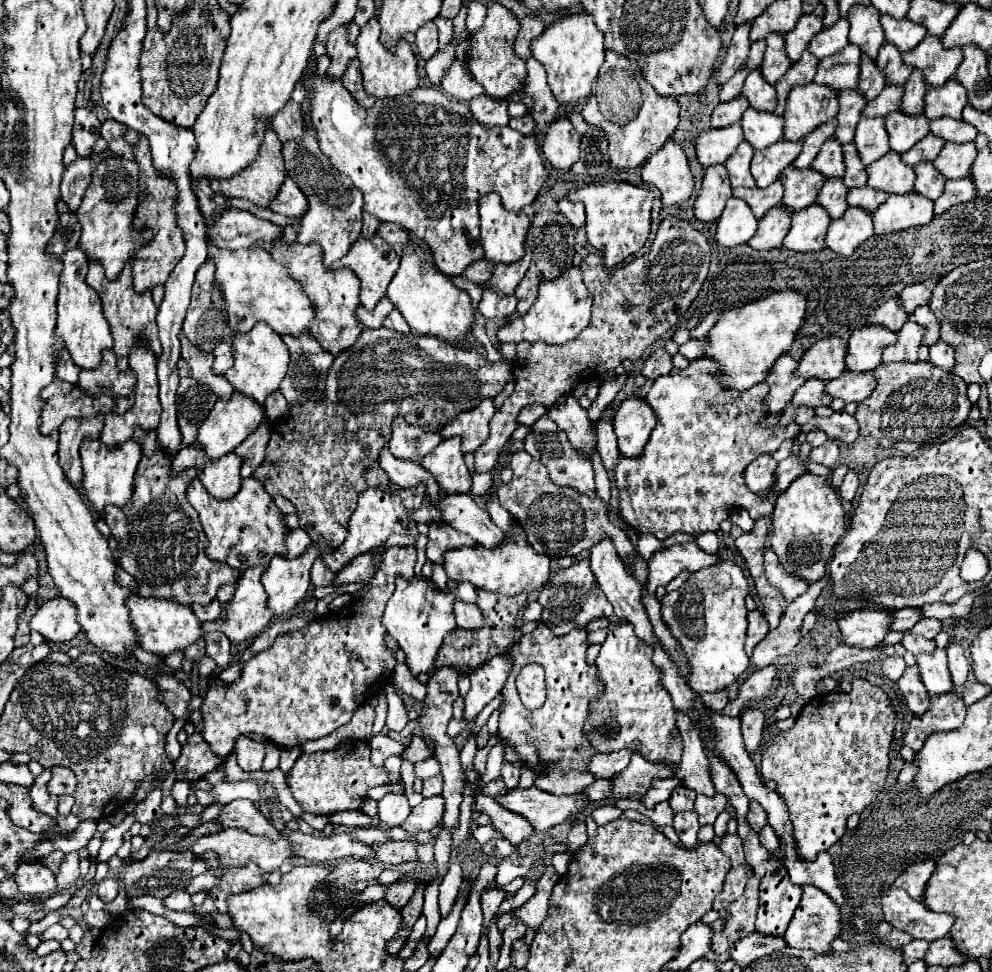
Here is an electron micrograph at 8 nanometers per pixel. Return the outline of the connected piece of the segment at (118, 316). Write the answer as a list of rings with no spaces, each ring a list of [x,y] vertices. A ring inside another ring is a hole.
[[[91,263],[89,273],[87,273],[87,283],[99,293],[99,297],[103,301],[103,313],[105,313],[105,319],[109,321],[109,325],[111,325],[111,333],[113,333],[113,339],[115,339],[113,351],[115,351],[115,357],[117,357],[119,371],[129,369],[127,355],[129,355],[131,347],[135,343],[139,343],[139,341],[145,341],[147,347],[155,353],[155,357],[159,357],[161,355],[161,343],[159,343],[159,337],[157,337],[157,323],[155,323],[157,307],[155,307],[155,303],[151,299],[151,291],[147,291],[147,293],[135,293],[133,291],[131,263],[125,263],[119,277],[113,279],[113,281],[109,281],[105,277],[103,267],[99,263]]]

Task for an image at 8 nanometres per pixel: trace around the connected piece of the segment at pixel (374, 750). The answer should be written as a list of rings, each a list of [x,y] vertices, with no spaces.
[[[383,733],[373,735],[369,745],[371,745],[371,761],[375,765],[383,765],[383,759],[387,759],[389,755],[405,751],[405,745],[401,745],[399,741],[395,741],[395,739],[391,739],[391,737],[383,735]]]

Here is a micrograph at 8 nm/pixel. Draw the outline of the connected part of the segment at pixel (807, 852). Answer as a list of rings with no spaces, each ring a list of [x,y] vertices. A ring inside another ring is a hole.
[[[855,677],[851,681],[851,693],[819,693],[815,695],[795,719],[795,725],[789,731],[781,731],[773,745],[763,753],[761,761],[761,777],[765,781],[777,781],[777,793],[783,795],[791,821],[793,835],[797,839],[799,857],[811,861],[817,853],[827,851],[833,843],[837,843],[847,827],[847,817],[853,813],[861,813],[869,803],[875,801],[877,793],[885,785],[887,769],[889,769],[889,751],[895,741],[895,725],[897,715],[893,711],[893,703],[889,695],[871,685],[867,679]]]

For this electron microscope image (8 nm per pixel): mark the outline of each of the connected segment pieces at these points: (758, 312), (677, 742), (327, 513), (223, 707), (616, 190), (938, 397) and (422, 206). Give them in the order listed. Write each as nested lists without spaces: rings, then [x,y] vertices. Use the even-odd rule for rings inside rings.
[[[795,289],[775,291],[763,299],[723,311],[715,327],[709,331],[707,357],[713,357],[721,365],[721,385],[727,389],[745,391],[767,379],[773,363],[789,351],[799,327],[805,321],[807,299]]]
[[[619,623],[615,625],[607,639],[601,645],[601,651],[597,655],[597,667],[601,673],[601,679],[605,683],[605,691],[599,701],[591,703],[591,719],[587,719],[587,727],[607,727],[607,735],[587,735],[593,747],[599,753],[607,751],[619,751],[625,747],[625,743],[639,741],[637,747],[639,753],[643,753],[651,761],[661,763],[673,763],[678,767],[683,743],[679,737],[679,731],[675,727],[675,713],[669,691],[663,687],[663,673],[653,663],[653,645],[647,645],[643,639],[639,639],[631,627],[631,623]]]
[[[385,327],[375,331],[365,329],[353,347],[335,357],[321,399],[291,405],[289,415],[273,425],[265,459],[253,477],[261,481],[271,497],[283,495],[297,507],[299,527],[309,533],[313,543],[323,541],[339,547],[347,537],[347,523],[355,511],[359,493],[369,487],[391,489],[391,479],[379,465],[379,453],[391,439],[389,429],[395,417],[403,417],[407,423],[419,425],[425,431],[441,431],[441,427],[453,419],[453,413],[469,411],[485,397],[495,397],[509,379],[511,367],[505,361],[489,363],[473,349],[461,349],[441,339],[419,337],[413,331],[403,335]]]
[[[389,547],[383,553],[383,565],[377,577],[371,579],[369,593],[363,599],[351,603],[348,611],[343,609],[339,612],[329,612],[299,631],[279,635],[267,651],[257,653],[245,663],[241,677],[233,683],[225,683],[217,675],[211,675],[207,695],[201,705],[201,713],[205,717],[203,739],[209,743],[211,751],[219,757],[227,757],[235,747],[235,739],[243,733],[259,733],[283,749],[297,747],[307,741],[331,735],[335,729],[349,723],[355,709],[367,703],[371,697],[379,695],[391,677],[395,657],[385,649],[383,637],[387,631],[381,623],[381,617],[387,601],[395,591],[395,579],[403,577],[411,581],[415,577],[413,569],[415,547]]]
[[[611,181],[605,185],[585,185],[571,191],[569,197],[585,203],[587,239],[601,253],[605,267],[613,269],[645,245],[651,227],[653,205],[653,193],[647,187],[637,187],[625,181]]]
[[[931,361],[881,363],[875,369],[875,377],[877,377],[877,387],[871,393],[871,397],[867,397],[865,401],[859,403],[855,419],[859,421],[861,435],[871,435],[885,449],[895,449],[895,451],[905,453],[907,443],[913,445],[913,449],[917,449],[917,447],[921,447],[925,443],[939,441],[945,433],[949,433],[951,429],[959,427],[969,417],[971,401],[967,397],[967,383],[959,375],[935,367]]]
[[[325,77],[305,81],[311,91],[311,119],[317,129],[321,151],[331,159],[331,165],[347,175],[365,199],[365,211],[379,221],[393,221],[409,231],[419,243],[425,243],[433,255],[437,269],[445,275],[459,275],[469,263],[483,259],[479,243],[479,197],[495,191],[509,211],[529,209],[539,189],[549,177],[541,157],[541,147],[535,133],[521,135],[509,125],[485,127],[473,115],[467,103],[455,101],[435,87],[415,89],[399,99],[381,99],[371,109],[363,109],[341,85]]]

